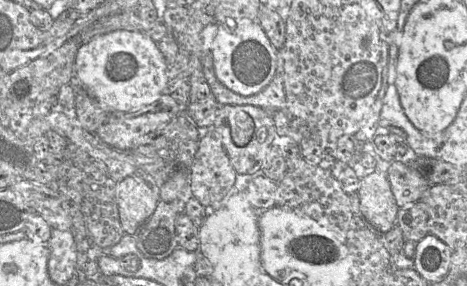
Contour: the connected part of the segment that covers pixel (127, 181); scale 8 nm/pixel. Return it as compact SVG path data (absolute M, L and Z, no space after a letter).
M128 176L116 184L116 202L125 234L135 235L155 211L159 194L143 180Z

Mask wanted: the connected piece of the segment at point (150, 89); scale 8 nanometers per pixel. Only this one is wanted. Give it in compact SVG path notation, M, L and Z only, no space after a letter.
M116 30L79 47L74 77L111 113L139 111L161 97L167 84L167 62L157 42L136 31Z

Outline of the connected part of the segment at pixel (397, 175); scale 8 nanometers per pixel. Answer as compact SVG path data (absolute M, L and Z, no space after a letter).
M394 160L386 175L400 209L419 201L429 188L407 161Z

